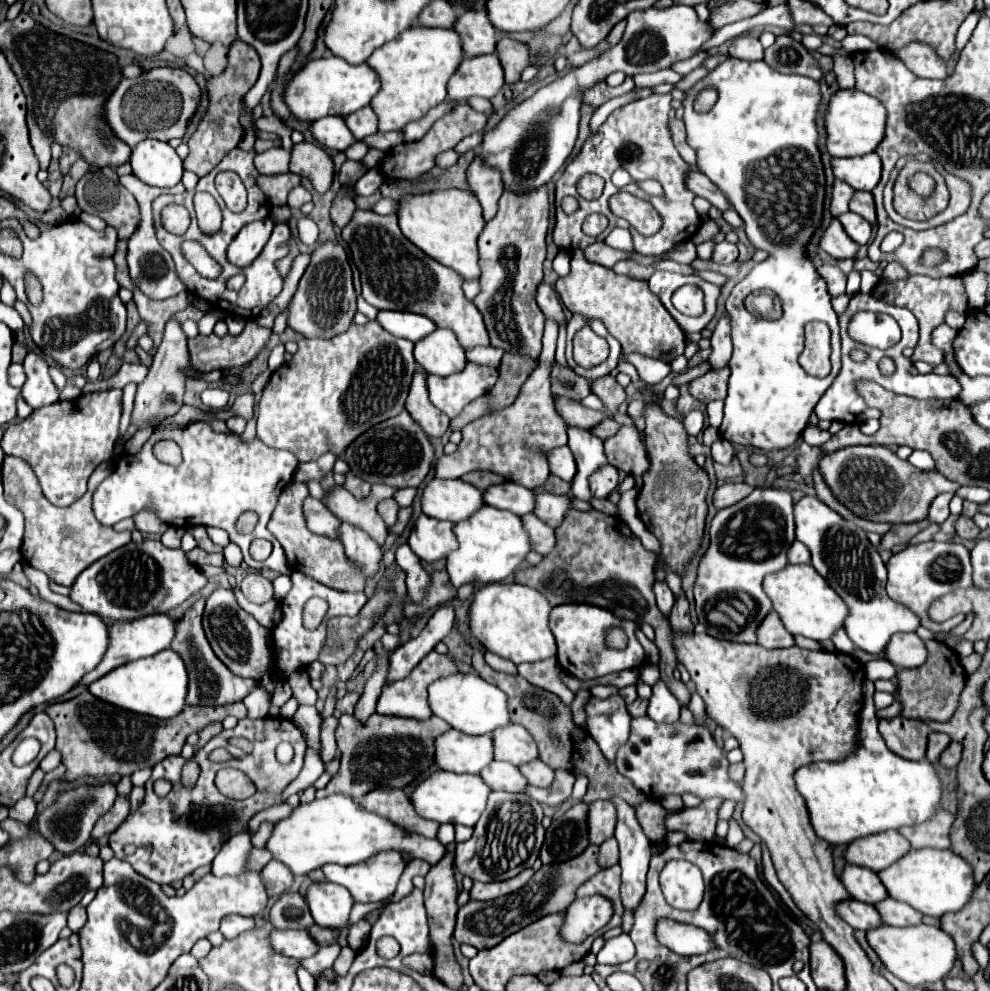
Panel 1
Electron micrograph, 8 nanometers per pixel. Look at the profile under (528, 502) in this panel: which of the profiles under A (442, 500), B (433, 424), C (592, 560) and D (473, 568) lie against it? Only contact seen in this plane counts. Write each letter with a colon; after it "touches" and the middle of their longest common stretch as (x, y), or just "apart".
A: touches (483, 498)
B: apart
C: apart
D: touches (504, 509)

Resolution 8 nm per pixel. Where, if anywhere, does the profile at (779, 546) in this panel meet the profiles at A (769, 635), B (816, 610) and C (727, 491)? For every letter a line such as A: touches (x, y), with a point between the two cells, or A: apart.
A: touches (760, 624)
B: touches (764, 588)
C: touches (738, 502)

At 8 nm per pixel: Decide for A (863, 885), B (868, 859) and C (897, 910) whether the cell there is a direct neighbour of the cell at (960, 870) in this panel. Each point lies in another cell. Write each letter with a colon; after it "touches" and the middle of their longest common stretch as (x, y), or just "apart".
A: touches (883, 884)
B: touches (895, 861)
C: touches (909, 904)

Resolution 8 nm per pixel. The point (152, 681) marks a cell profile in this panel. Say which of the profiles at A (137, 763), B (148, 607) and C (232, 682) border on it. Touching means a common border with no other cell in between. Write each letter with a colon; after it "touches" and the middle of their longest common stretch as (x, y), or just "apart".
A: touches (130, 710)
B: apart
C: touches (186, 671)

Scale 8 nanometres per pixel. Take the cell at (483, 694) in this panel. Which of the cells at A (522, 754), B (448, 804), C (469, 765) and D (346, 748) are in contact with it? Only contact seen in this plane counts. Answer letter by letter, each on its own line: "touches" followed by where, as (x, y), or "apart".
A: touches (500, 727)
B: apart
C: touches (468, 733)
D: touches (443, 720)

